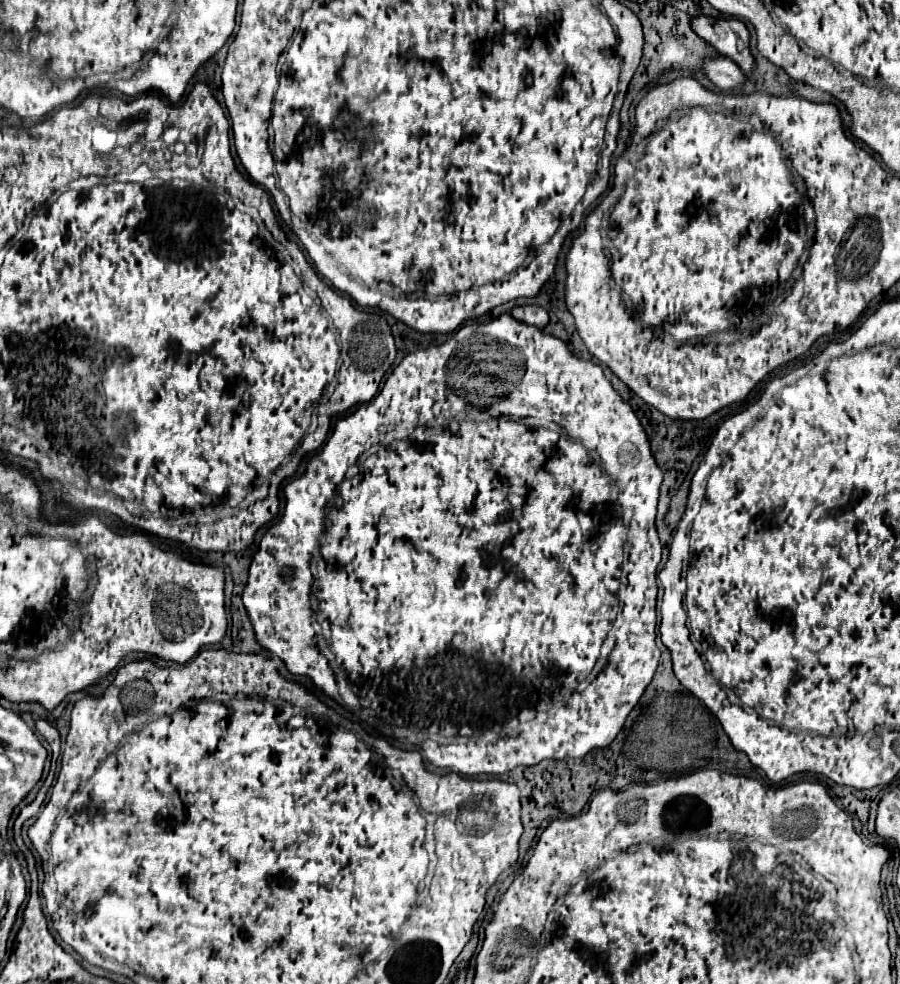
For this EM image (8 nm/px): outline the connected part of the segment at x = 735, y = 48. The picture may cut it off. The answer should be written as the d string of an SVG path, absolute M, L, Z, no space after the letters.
M697 15L691 17L691 27L715 51L735 61L743 73L751 73L753 55L749 51L749 31L741 21Z

